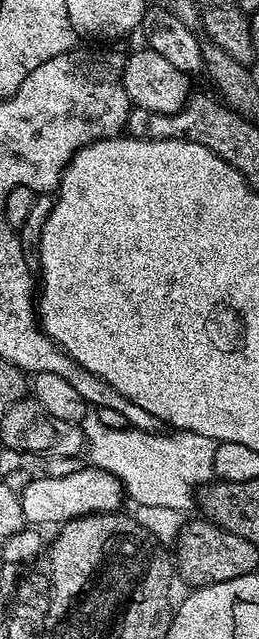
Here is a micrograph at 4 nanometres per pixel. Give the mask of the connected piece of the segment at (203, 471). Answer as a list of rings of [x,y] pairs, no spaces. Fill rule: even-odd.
[[[94,417],[88,418],[88,423],[84,422],[82,429],[86,462],[92,467],[115,475],[126,498],[132,499],[132,504],[158,505],[160,508],[177,509],[187,513],[196,502],[197,492],[212,478],[216,442],[209,437],[201,437],[201,433],[172,430],[167,433],[171,435],[159,435],[160,433],[128,429],[126,426],[109,428],[99,424]]]

